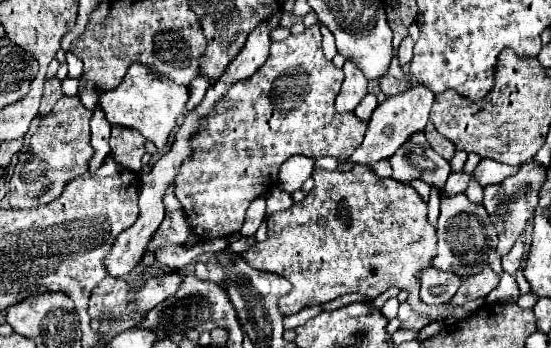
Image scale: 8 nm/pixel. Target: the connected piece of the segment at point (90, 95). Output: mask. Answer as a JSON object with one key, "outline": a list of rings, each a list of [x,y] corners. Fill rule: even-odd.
{"outline":[[[78,78],[78,80],[80,80],[80,88],[78,88],[78,96],[80,96],[82,104],[84,104],[86,108],[94,110],[96,102],[98,102],[98,90],[94,90],[94,86],[86,86],[86,82],[82,82],[82,78]]]}

